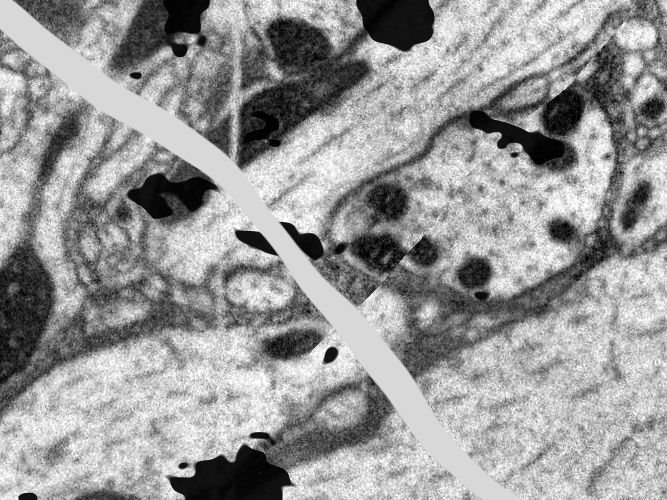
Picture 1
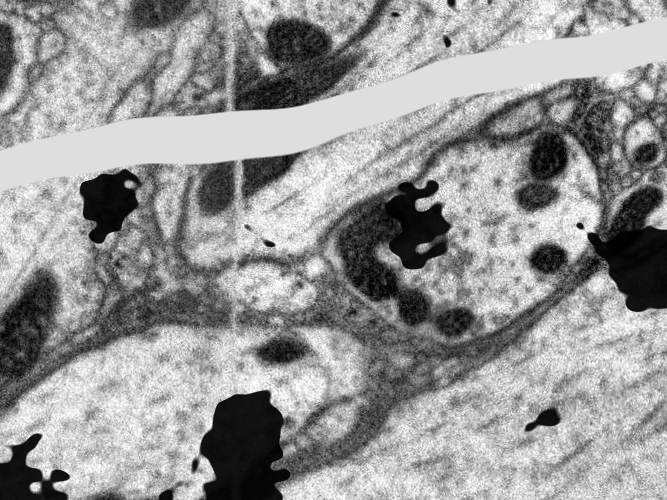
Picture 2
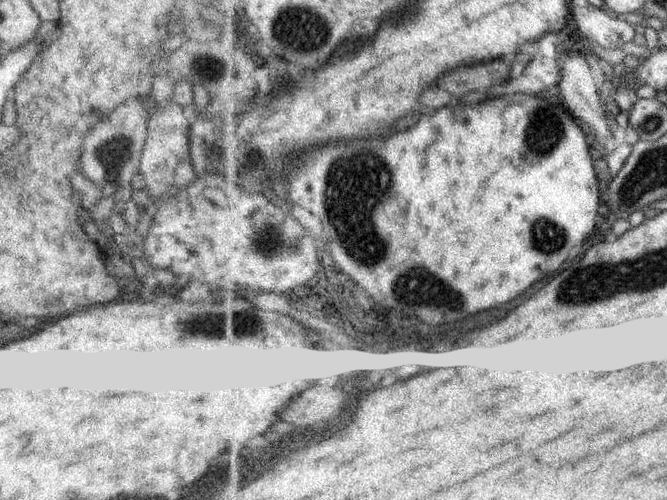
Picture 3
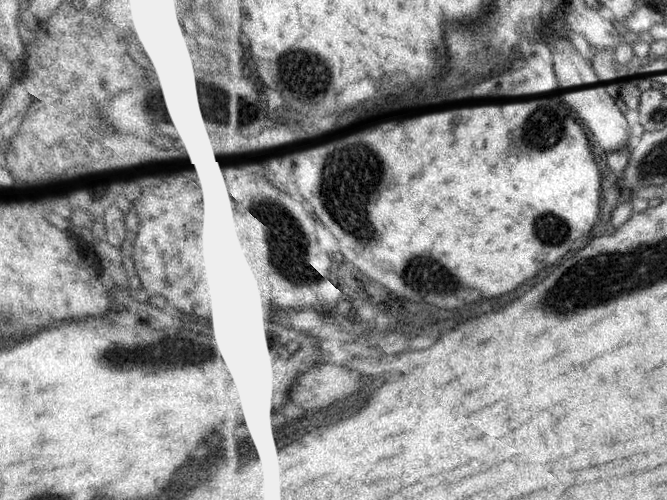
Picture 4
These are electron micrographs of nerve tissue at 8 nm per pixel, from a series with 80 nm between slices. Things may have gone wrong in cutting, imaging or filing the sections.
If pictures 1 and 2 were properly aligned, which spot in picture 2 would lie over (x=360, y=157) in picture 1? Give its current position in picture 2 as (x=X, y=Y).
(x=363, y=181)

